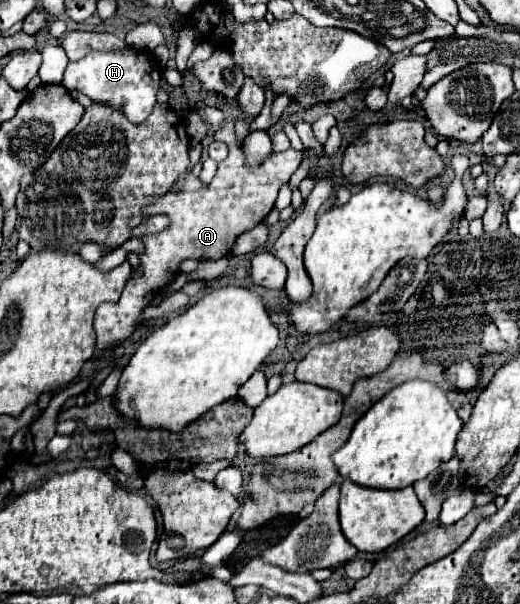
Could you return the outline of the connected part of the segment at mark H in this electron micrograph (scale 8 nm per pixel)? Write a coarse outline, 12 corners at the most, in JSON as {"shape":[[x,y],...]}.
{"shape":[[133,48],[69,62],[63,86],[143,124],[161,70]]}

